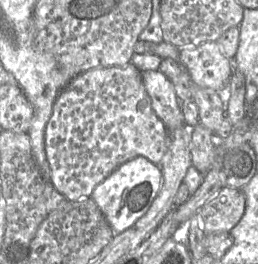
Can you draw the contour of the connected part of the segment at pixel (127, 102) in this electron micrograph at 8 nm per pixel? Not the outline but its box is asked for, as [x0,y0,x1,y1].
[44,62,168,201]

